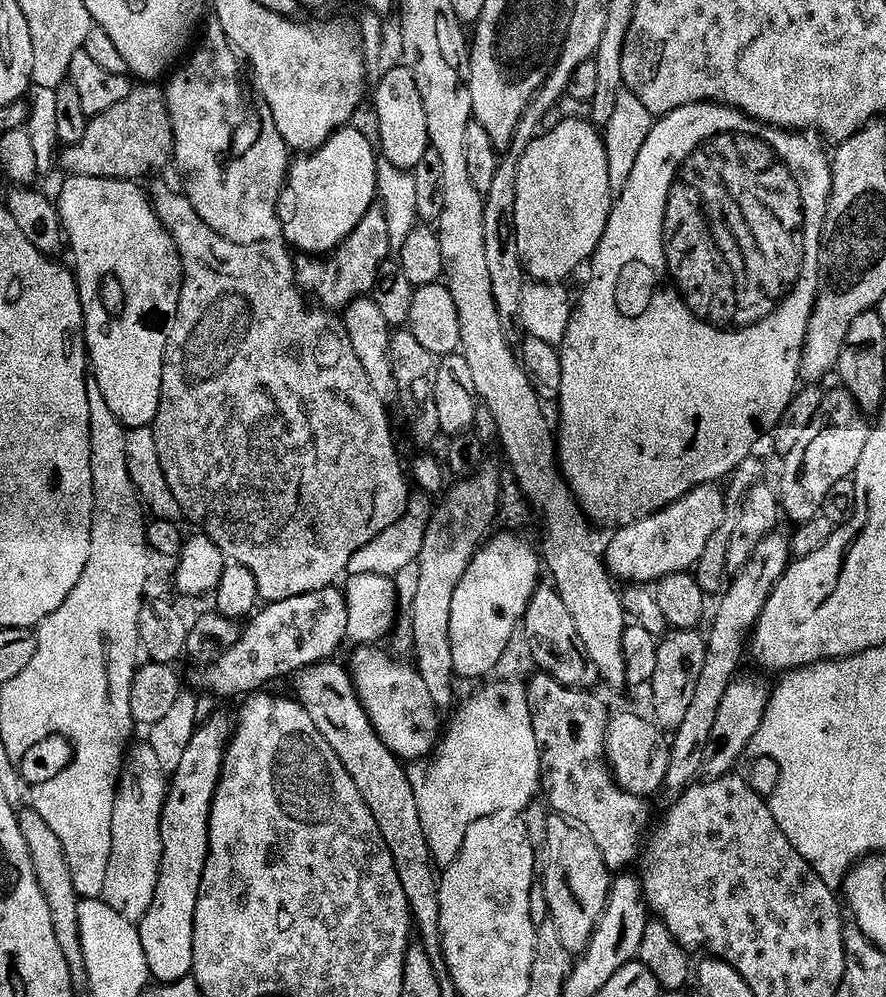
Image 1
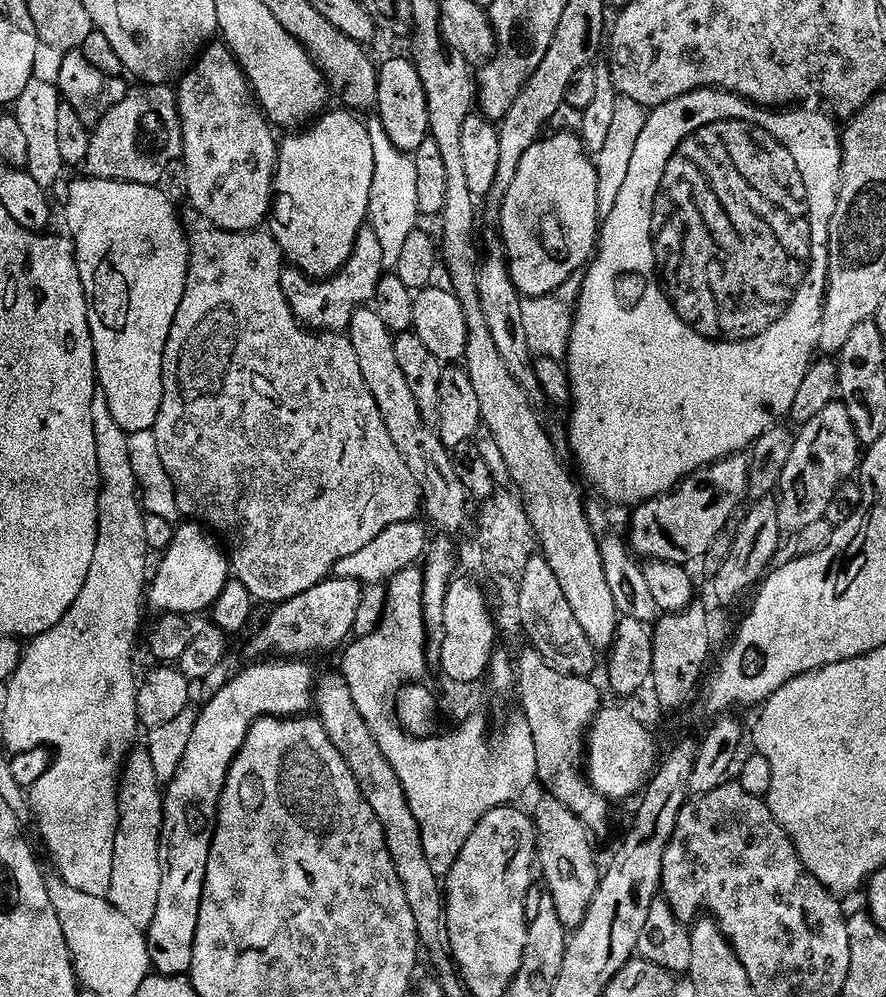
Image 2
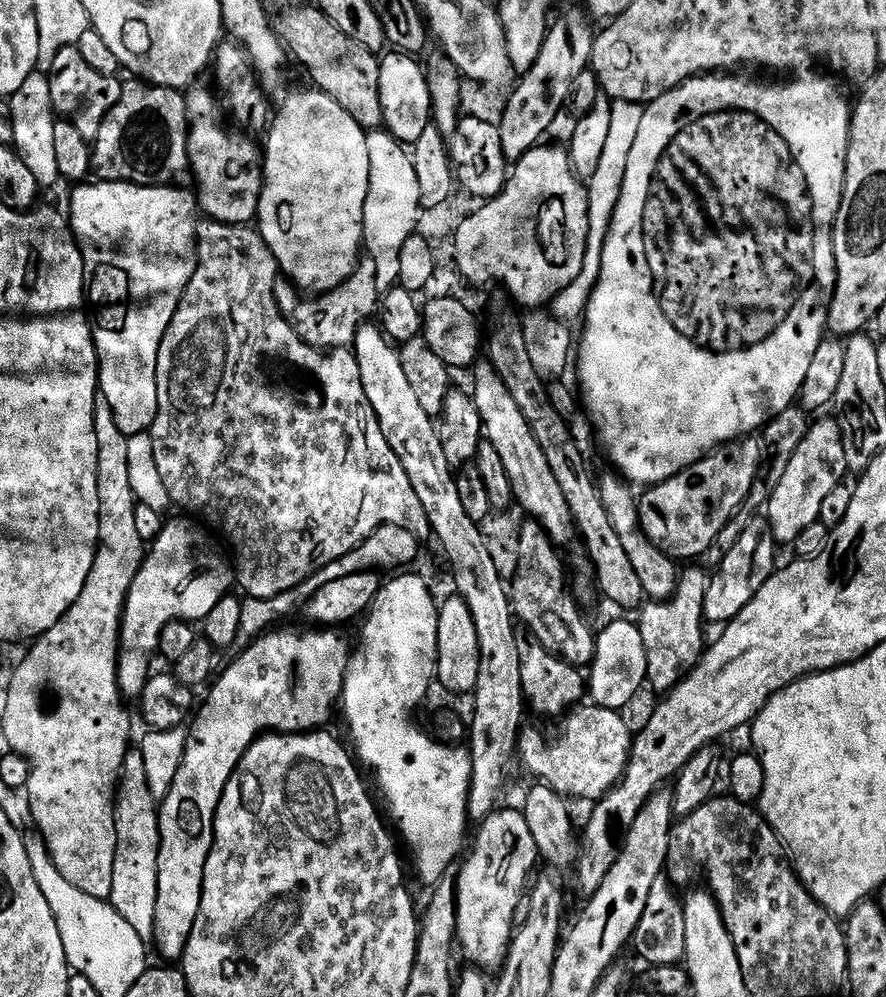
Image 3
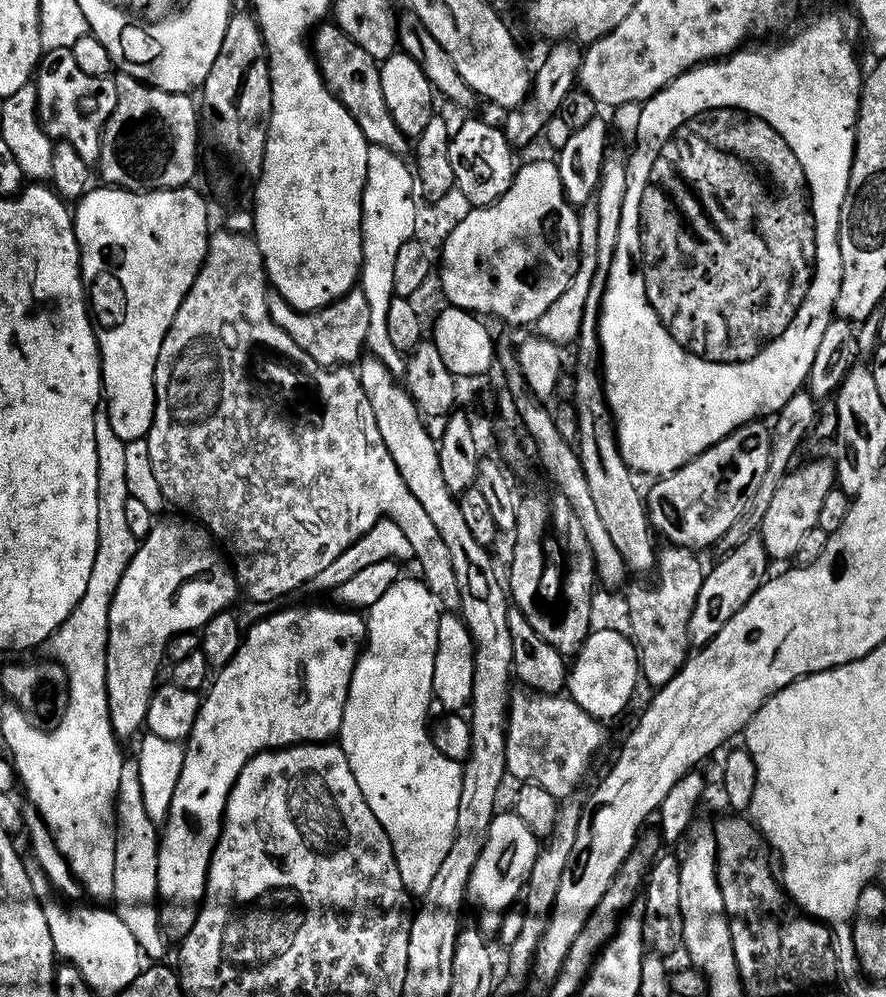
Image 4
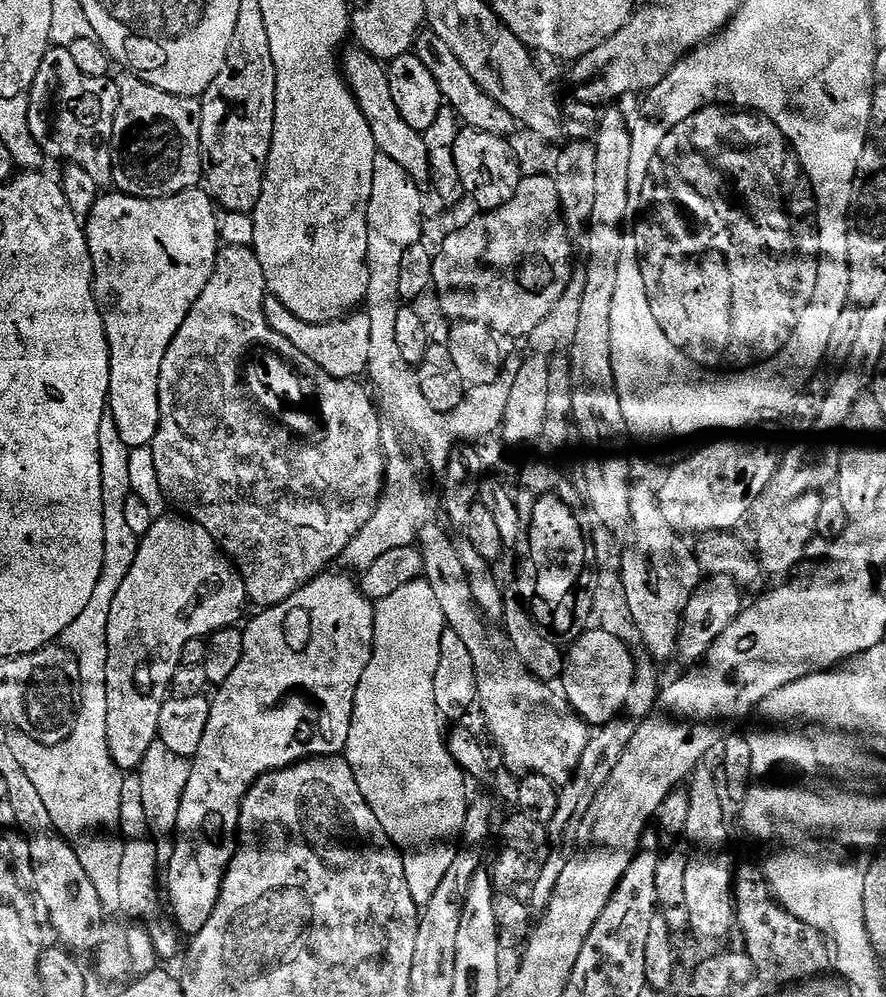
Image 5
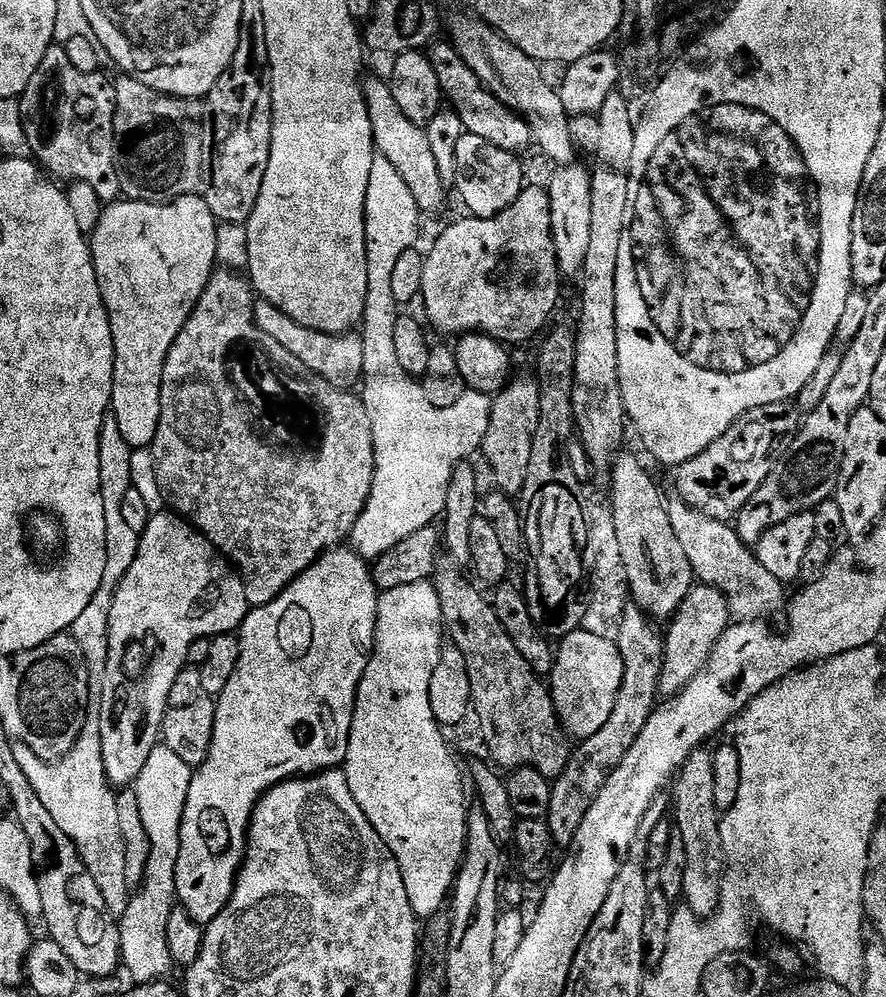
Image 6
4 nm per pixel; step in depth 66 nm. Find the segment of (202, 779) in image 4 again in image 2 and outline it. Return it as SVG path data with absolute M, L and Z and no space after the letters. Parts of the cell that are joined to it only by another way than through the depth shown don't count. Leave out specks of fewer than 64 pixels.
M276 658L273 664L256 664L236 676L225 688L220 688L212 696L212 701L203 709L199 709L194 726L194 734L190 734L190 742L186 746L186 754L182 754L182 763L178 766L178 774L167 781L164 792L164 825L160 831L160 861L162 862L162 890L158 890L158 910L154 910L154 918L147 925L151 967L162 976L182 976L191 969L194 954L194 934L198 930L198 910L204 893L206 866L210 858L212 833L216 823L216 811L220 809L220 795L228 777L230 766L239 754L252 723L265 716L277 718L296 718L314 704L314 679L312 668L300 658Z

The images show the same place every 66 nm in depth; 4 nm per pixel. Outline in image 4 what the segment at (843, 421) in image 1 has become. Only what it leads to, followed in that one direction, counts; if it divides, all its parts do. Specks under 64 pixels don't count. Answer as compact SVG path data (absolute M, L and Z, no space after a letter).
M831 459L812 460L805 468L798 468L785 476L784 481L778 486L774 502L770 502L770 510L766 510L759 530L759 535L773 561L795 561L798 550L802 550L806 534L810 534L810 530L817 527L818 514L822 514L822 502L826 502L826 494L834 491L838 484L836 465Z

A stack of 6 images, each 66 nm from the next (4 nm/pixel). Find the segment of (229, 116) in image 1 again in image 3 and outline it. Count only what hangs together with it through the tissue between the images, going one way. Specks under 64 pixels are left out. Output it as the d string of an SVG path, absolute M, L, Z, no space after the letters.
M192 86L187 89L184 101L188 111L188 168L196 179L195 195L198 197L198 208L207 219L217 220L220 224L239 224L248 226L257 219L260 210L260 191L264 189L264 166L262 163L261 145L256 145L251 135L227 126L226 113L211 87Z

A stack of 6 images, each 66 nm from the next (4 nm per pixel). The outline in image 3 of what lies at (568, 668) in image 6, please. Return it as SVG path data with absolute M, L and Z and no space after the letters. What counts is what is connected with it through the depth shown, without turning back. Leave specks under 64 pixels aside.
M627 618L615 621L614 627L604 636L603 644L597 647L590 665L590 675L586 680L586 688L590 693L593 705L602 708L624 710L624 707L645 687L648 679L646 670L646 646L642 646L642 634L639 623L632 624Z

